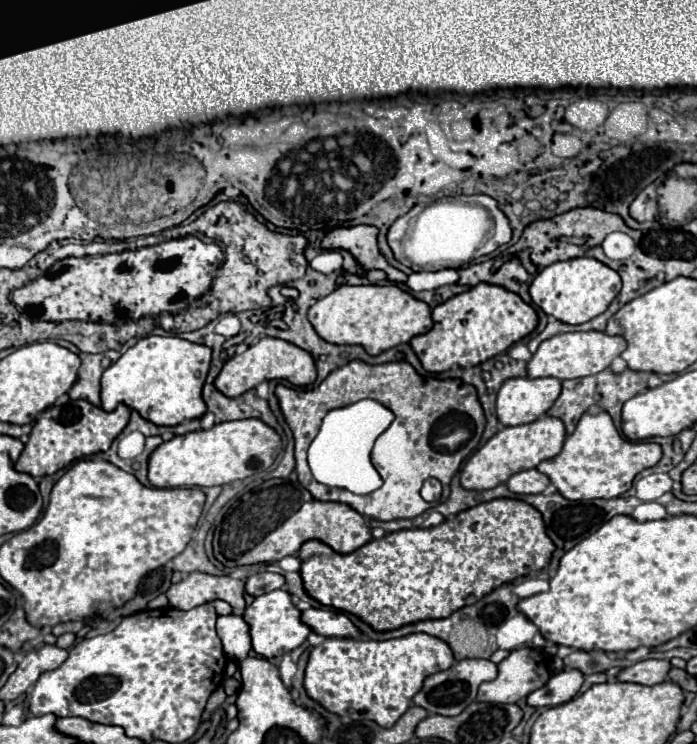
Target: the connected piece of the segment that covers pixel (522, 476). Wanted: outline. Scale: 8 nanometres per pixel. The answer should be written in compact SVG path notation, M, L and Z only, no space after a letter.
M526 469L520 473L514 473L508 481L506 487L516 493L516 495L526 495L526 493L542 493L548 487L548 477L536 469Z

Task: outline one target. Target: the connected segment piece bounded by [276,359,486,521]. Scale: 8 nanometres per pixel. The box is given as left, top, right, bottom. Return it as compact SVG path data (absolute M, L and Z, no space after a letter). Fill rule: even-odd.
M360 359L350 361L344 367L334 369L318 387L308 391L298 391L286 385L276 387L280 399L280 409L284 411L286 423L290 425L296 441L296 473L300 483L320 501L340 501L350 505L362 515L392 521L392 519L412 519L428 511L432 505L420 497L420 487L426 479L434 477L442 483L442 501L450 495L450 479L458 471L460 463L476 449L486 417L478 401L478 393L472 385L460 379L436 379L422 377L408 361L392 361L382 365L368 365ZM360 399L376 399L388 407L396 419L390 429L376 439L374 467L378 469L384 485L370 495L354 495L346 489L332 489L320 485L312 479L310 467L306 463L306 449L320 429L324 415L336 407L356 403Z

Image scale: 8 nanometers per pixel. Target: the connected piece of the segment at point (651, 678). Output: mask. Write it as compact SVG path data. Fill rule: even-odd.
M646 659L638 661L626 669L622 669L616 679L618 681L630 681L630 683L642 683L642 685L656 685L666 681L670 671L670 661L660 659Z

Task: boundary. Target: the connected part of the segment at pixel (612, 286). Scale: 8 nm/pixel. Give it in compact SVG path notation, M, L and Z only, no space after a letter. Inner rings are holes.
M574 257L544 267L530 285L530 297L546 315L570 325L580 325L604 313L620 293L620 287L620 275L608 265L592 257Z

